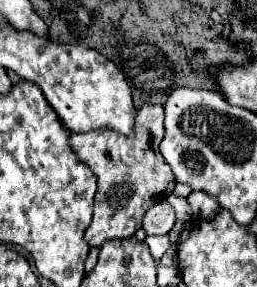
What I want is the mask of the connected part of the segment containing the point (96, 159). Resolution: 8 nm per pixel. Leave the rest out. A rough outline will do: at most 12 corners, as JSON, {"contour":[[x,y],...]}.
{"contour":[[163,107],[135,135],[71,133],[97,177],[85,241],[131,237],[177,183],[159,153]]}

